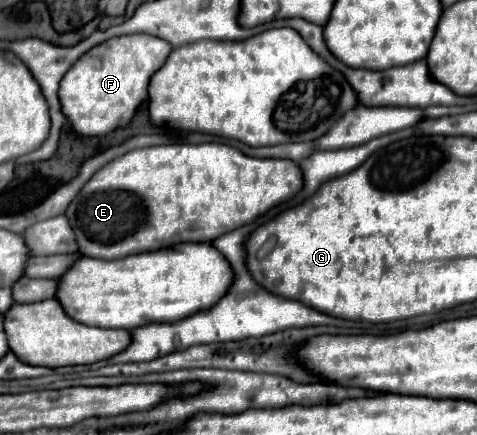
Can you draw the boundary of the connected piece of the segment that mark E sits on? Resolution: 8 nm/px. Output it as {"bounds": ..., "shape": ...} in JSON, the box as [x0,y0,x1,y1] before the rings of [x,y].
{"bounds":[65,144,303,260],"shape":[[[169,144],[169,146],[149,146],[149,148],[139,148],[139,150],[131,150],[115,160],[111,160],[111,164],[105,164],[99,172],[95,172],[95,176],[91,176],[91,180],[81,188],[79,196],[75,196],[75,200],[67,206],[65,216],[67,220],[71,220],[71,228],[75,232],[75,240],[79,244],[79,254],[89,256],[89,258],[103,258],[103,260],[115,260],[115,258],[125,258],[129,254],[139,254],[139,252],[149,252],[149,250],[159,250],[159,248],[169,248],[171,244],[179,244],[179,242],[211,242],[215,238],[219,238],[225,232],[231,232],[239,226],[251,224],[257,216],[261,216],[263,212],[267,212],[269,208],[277,206],[279,202],[287,202],[289,198],[293,198],[303,186],[303,176],[301,170],[295,162],[291,160],[275,160],[275,158],[249,158],[245,154],[241,154],[237,148],[231,148],[227,144]]]}

